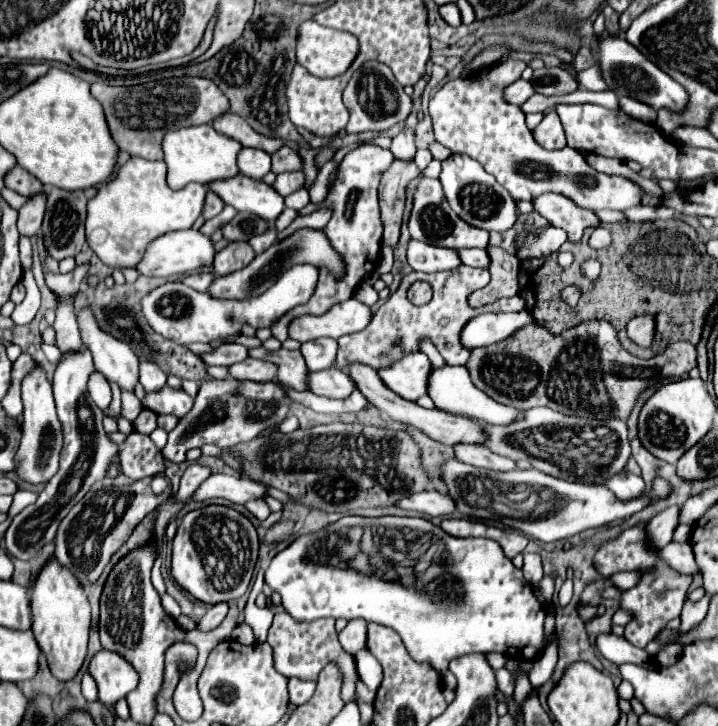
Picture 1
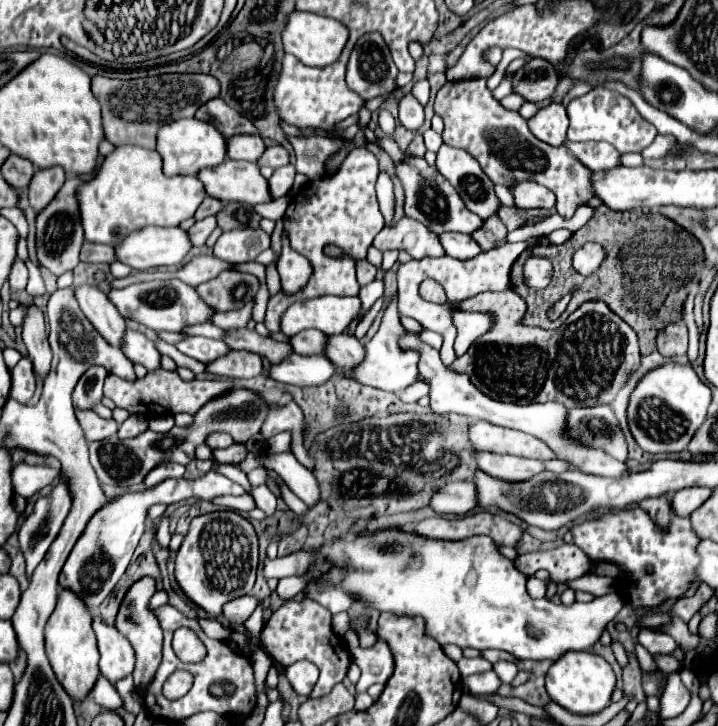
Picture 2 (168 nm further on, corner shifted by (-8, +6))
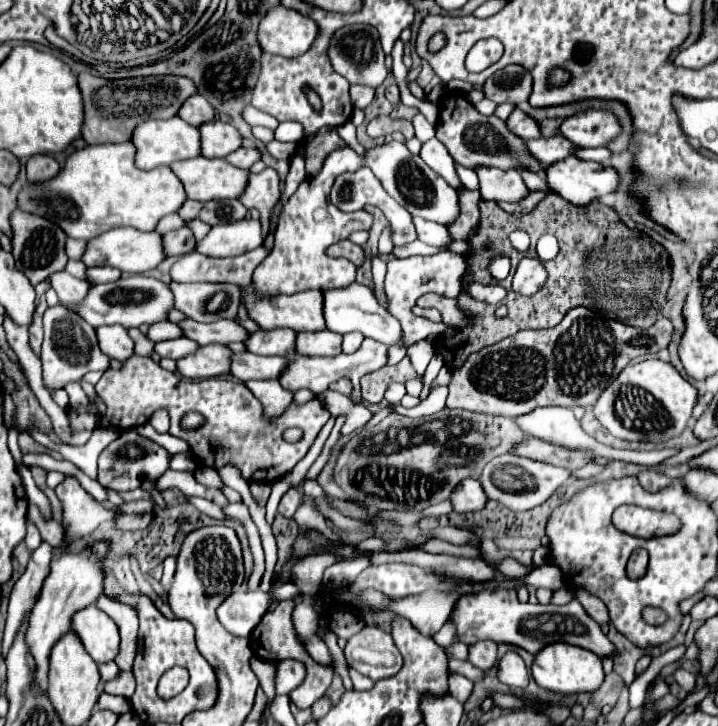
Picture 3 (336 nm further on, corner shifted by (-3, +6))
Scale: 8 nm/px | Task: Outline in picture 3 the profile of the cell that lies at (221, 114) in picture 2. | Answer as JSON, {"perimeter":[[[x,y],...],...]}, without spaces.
{"perimeter":[[[193,94],[181,104],[177,116],[183,118],[191,126],[201,126],[203,122],[213,120],[213,106],[201,94]]]}

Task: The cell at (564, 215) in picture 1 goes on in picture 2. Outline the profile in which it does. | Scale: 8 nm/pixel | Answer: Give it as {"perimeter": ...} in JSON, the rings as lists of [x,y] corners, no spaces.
{"perimeter":[[[522,182],[514,190],[514,200],[518,208],[554,208],[556,196],[548,188],[534,184],[534,182]]]}

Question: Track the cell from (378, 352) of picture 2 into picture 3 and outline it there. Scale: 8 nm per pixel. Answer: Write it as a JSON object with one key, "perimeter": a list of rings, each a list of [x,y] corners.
{"perimeter":[[[365,338],[361,348],[355,354],[339,354],[333,358],[323,358],[323,356],[299,356],[299,354],[285,354],[283,356],[287,360],[287,366],[283,368],[283,374],[279,376],[279,382],[283,388],[287,390],[299,390],[299,388],[309,388],[315,392],[315,396],[323,394],[331,382],[335,382],[337,378],[349,378],[353,382],[353,386],[359,384],[359,378],[363,374],[369,374],[373,370],[379,370],[381,366],[385,366],[387,362],[387,346],[373,340],[373,338]]]}

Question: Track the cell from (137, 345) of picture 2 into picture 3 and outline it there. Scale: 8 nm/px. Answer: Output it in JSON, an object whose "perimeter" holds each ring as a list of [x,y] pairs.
{"perimeter":[[[99,326],[95,332],[97,332],[99,348],[103,350],[103,354],[115,360],[133,356],[133,340],[129,338],[123,326]]]}

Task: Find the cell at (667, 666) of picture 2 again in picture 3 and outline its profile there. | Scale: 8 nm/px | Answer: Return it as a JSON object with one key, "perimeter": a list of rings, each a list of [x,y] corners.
{"perimeter":[[[683,668],[675,672],[675,680],[677,680],[677,684],[679,684],[685,692],[689,692],[689,694],[697,688],[697,680],[695,680],[695,676],[693,676],[691,672],[683,670]]]}

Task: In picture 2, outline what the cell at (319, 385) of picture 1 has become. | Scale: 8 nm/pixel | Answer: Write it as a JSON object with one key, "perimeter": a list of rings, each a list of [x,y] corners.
{"perimeter":[[[292,354],[292,358],[286,358],[280,366],[270,368],[270,378],[294,386],[320,386],[334,374],[336,366],[326,356]]]}

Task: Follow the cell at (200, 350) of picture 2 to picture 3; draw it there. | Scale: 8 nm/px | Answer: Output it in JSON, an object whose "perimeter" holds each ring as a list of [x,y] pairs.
{"perimeter":[[[173,338],[173,340],[165,340],[165,342],[157,342],[155,344],[155,352],[159,356],[167,356],[167,358],[183,358],[183,354],[191,354],[197,350],[197,342],[191,342],[189,338]]]}

